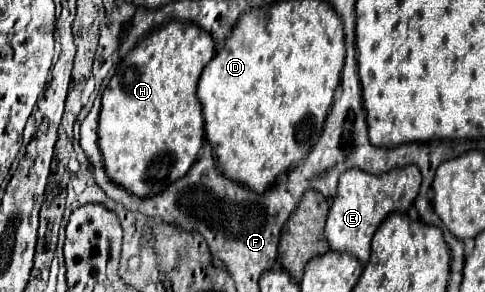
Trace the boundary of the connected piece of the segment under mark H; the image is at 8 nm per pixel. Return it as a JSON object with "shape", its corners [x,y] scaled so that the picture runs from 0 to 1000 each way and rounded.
{"shape":[[[355,68],[313,103],[276,158],[276,171],[260,185],[252,226],[210,322],[202,438],[202,500],[214,541],[219,596],[231,623],[301,678],[330,664],[355,623],[379,610],[421,486],[421,411],[412,349],[404,342],[404,288],[421,226],[441,199],[441,178],[441,137],[425,103],[412,103],[412,89],[396,75]]]}

